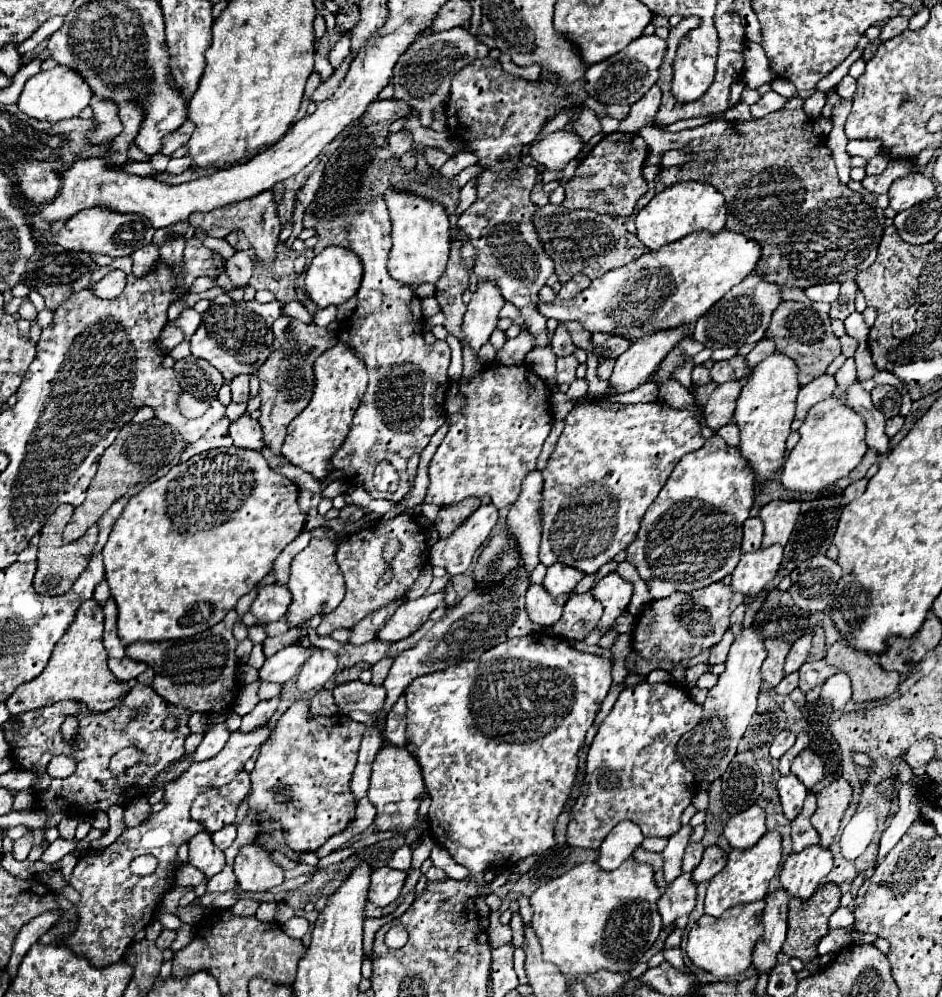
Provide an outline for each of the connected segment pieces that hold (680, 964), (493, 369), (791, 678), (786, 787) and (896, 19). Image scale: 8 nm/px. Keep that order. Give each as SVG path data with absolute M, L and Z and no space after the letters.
M664 950L664 956L666 956L666 962L670 962L674 968L678 968L680 972L688 970L684 966L684 960L682 960L682 950Z
M486 364L482 376L472 380L470 384L460 382L460 392L468 398L468 404L450 416L450 430L436 454L430 462L430 486L424 502L432 502L436 506L450 506L462 502L470 496L490 496L496 508L510 506L520 494L522 476L536 468L538 452L552 428L550 414L550 396L546 392L546 384L534 372L528 372L526 364L520 366L502 366L502 364Z
M792 672L792 674L786 674L786 676L782 678L782 682L780 682L774 690L776 690L776 694L786 696L786 694L790 694L796 686L798 686L798 672Z
M790 772L786 776L780 776L778 780L778 794L780 794L780 802L784 808L784 814L788 820L796 818L802 810L802 802L808 794L808 790L804 788L804 784Z
M892 16L888 22L882 24L880 28L880 40L888 40L892 36L898 36L900 32L904 32L908 28L908 18L902 16Z

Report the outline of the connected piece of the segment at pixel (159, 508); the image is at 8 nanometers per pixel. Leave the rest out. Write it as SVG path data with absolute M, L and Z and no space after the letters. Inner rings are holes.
M236 448L234 452L220 452L214 456L214 450L202 452L198 456L192 456L186 462L176 464L166 476L150 482L142 492L130 498L128 506L124 508L122 516L116 520L110 538L102 550L104 556L104 572L106 572L106 582L110 586L112 598L118 606L118 636L124 644L134 644L134 642L156 642L156 640L172 640L172 638L184 638L184 636L194 636L206 628L212 628L218 624L228 610L232 610L238 602L240 596L248 594L254 590L254 586L272 570L272 562L276 556L306 528L306 518L300 514L298 504L298 486L292 484L288 478L282 474L276 474L270 470L268 462L264 460L262 454L250 452L246 448Z

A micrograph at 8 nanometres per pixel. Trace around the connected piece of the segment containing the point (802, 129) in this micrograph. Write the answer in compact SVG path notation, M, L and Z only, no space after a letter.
M798 96L788 98L786 106L758 120L730 122L714 120L704 126L682 130L682 132L662 132L656 126L640 128L640 136L646 140L650 152L682 150L690 156L688 162L672 168L660 166L656 180L664 186L676 182L706 182L712 184L726 198L726 230L744 234L762 248L762 256L754 272L762 272L768 282L784 288L806 290L814 284L824 282L846 282L854 280L858 272L870 268L876 260L876 250L884 232L884 210L876 204L874 194L858 194L844 186L834 168L830 150L822 144L820 136L812 130L812 120L802 110L804 100Z

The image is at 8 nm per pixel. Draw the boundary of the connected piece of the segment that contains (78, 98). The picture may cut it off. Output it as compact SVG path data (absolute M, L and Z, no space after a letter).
M54 66L52 70L38 72L30 80L26 80L24 90L18 98L18 108L30 118L58 122L58 120L76 118L90 104L90 98L92 98L90 88L86 88L86 82L76 72L70 72L70 68Z

